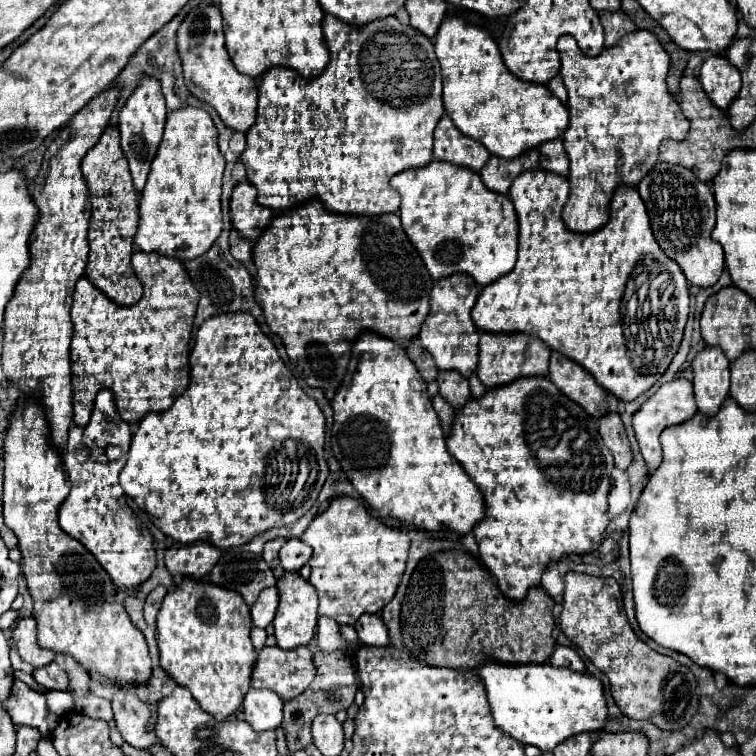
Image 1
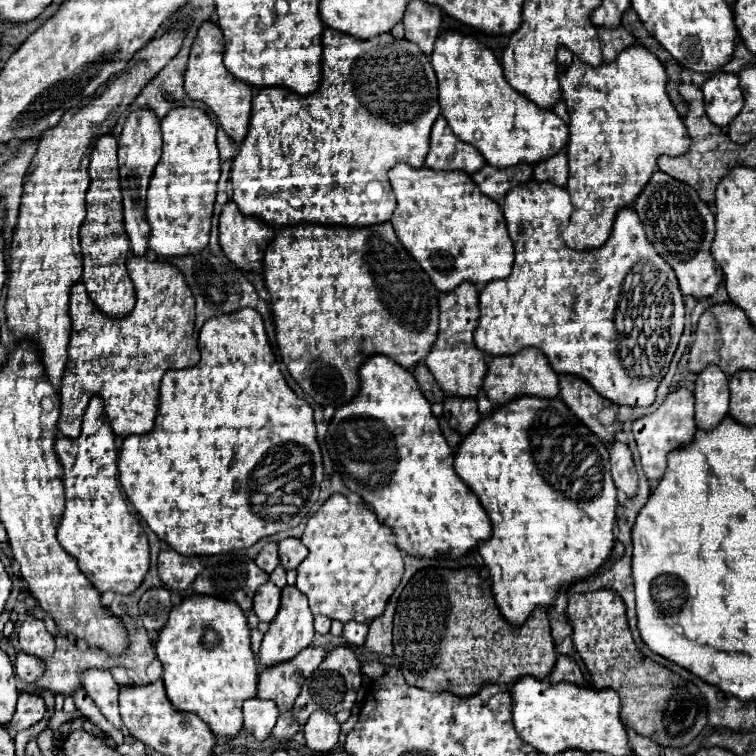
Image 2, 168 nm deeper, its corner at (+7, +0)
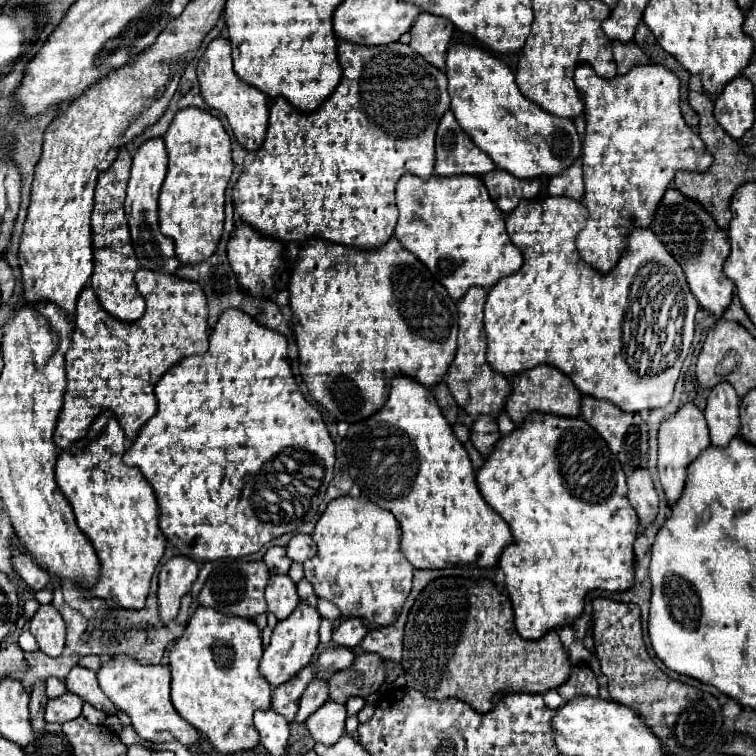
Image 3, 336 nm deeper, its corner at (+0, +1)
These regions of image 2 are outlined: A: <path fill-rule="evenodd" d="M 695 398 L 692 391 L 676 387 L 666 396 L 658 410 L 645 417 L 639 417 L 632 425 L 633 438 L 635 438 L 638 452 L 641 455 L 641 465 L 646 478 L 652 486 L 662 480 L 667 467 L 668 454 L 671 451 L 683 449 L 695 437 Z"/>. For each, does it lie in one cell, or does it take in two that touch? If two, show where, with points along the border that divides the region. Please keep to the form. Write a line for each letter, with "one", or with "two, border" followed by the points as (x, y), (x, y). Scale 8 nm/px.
A: one

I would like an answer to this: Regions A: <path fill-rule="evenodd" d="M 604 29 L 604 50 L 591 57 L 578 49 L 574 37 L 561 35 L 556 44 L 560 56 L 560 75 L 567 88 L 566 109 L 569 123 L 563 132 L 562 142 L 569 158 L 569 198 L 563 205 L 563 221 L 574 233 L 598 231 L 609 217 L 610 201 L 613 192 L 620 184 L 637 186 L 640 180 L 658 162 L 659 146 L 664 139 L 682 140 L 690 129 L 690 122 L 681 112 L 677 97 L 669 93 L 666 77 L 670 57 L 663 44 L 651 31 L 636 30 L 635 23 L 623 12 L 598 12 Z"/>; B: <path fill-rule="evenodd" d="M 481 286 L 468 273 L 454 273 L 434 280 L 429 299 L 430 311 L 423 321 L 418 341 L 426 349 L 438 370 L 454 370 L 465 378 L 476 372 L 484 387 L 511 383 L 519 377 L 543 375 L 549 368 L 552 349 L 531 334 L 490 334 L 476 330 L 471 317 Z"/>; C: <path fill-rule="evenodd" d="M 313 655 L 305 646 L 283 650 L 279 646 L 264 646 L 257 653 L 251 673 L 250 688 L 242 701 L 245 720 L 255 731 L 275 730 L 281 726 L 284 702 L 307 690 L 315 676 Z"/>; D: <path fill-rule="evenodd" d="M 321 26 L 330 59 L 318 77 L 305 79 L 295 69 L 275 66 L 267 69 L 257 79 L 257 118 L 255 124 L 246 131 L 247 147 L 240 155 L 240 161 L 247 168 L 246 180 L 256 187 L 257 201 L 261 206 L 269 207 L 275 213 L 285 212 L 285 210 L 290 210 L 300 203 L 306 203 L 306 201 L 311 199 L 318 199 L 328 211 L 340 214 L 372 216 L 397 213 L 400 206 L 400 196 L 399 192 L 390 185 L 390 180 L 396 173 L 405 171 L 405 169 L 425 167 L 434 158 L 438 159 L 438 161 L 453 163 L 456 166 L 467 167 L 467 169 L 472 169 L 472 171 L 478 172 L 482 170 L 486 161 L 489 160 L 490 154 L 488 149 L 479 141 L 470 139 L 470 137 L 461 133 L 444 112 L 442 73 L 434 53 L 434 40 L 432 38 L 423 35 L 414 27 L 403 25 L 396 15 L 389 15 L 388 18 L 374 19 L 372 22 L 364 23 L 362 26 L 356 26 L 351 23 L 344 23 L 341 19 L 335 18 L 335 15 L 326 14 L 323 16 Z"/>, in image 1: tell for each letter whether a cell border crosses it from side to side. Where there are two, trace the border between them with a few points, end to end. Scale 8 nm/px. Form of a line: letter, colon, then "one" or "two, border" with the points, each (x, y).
A: two, border (636, 30), (623, 35), (613, 45), (604, 48)
B: two, border (480, 332), (477, 343), (476, 371)
C: two, border (250, 688), (270, 689), (284, 701)
D: two, border (444, 112), (433, 131), (432, 155), (434, 157)

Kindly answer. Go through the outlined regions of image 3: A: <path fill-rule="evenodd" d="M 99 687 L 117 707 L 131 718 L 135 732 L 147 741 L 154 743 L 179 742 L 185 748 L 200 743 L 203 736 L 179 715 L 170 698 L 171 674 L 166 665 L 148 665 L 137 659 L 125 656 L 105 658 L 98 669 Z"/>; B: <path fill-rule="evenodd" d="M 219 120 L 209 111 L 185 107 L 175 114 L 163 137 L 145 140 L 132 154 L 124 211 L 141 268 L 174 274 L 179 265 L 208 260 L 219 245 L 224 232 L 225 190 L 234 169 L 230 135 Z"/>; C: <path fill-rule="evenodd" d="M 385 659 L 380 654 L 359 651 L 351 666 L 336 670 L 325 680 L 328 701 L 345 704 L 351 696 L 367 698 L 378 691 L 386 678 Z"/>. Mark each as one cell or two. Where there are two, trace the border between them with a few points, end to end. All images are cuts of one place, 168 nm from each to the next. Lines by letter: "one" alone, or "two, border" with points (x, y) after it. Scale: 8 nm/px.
A: one
B: two, border (163, 137), (167, 165), (157, 198), (158, 227), (173, 243), (175, 256), (182, 263)
C: one

